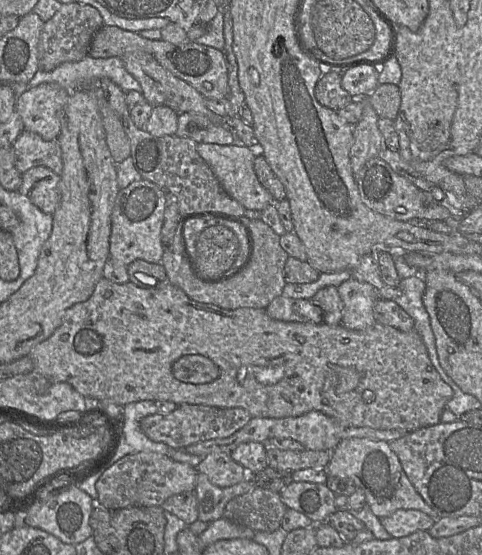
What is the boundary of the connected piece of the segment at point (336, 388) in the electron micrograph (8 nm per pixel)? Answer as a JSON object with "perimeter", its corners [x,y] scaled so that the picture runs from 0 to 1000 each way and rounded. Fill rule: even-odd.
{"perimeter":[[[220,501],[207,503],[189,535],[156,548],[133,564],[124,587],[95,613],[75,622],[60,636],[73,670],[91,679],[145,692],[158,705],[195,724],[234,724],[247,730],[284,723],[353,723],[369,728],[419,728],[442,733],[504,735],[523,751],[591,753],[614,751],[643,741],[664,741],[695,755],[712,771],[768,769],[776,773],[832,773],[846,780],[898,768],[915,759],[917,741],[940,714],[938,699],[925,692],[898,659],[886,627],[861,595],[836,598],[809,587],[778,582],[757,595],[724,595],[710,584],[685,587],[672,582],[589,580],[560,573],[550,557],[463,557],[394,539],[386,528],[353,512],[320,519],[295,519],[266,506],[245,512]]]}

